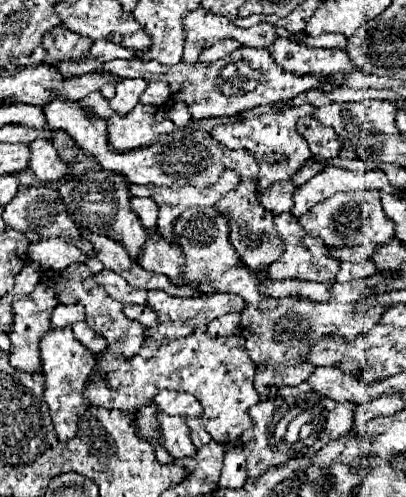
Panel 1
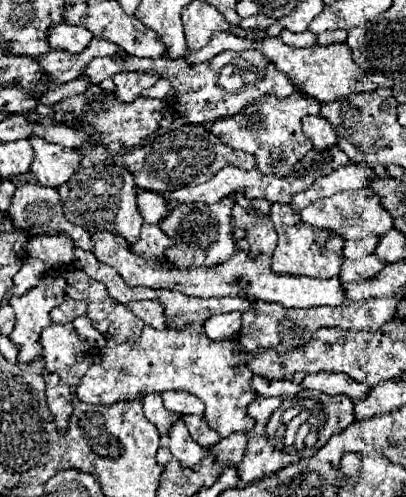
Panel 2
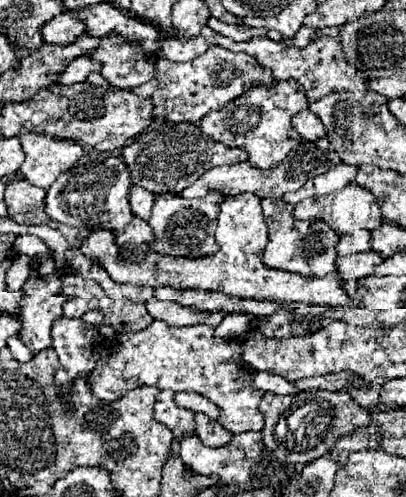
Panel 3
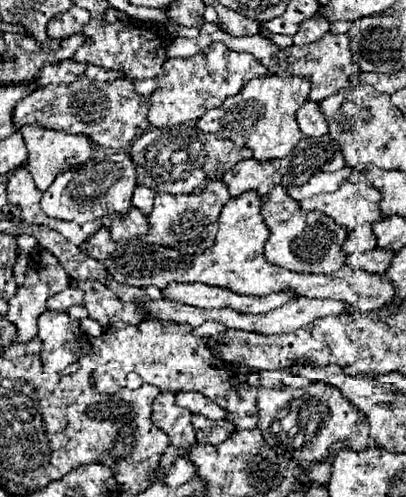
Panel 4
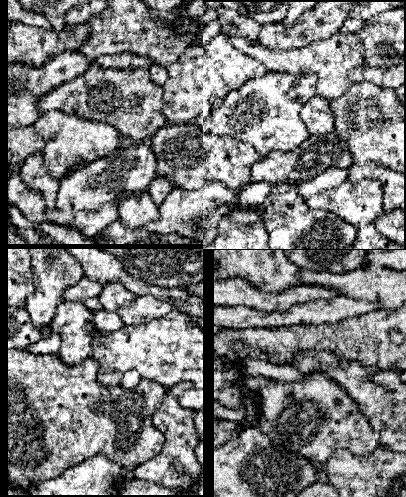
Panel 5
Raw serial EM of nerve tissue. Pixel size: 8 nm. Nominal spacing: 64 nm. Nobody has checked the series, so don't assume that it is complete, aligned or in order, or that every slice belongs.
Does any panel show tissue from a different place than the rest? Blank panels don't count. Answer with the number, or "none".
none

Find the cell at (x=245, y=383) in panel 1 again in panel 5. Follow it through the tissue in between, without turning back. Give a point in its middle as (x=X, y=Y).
(x=173, y=350)

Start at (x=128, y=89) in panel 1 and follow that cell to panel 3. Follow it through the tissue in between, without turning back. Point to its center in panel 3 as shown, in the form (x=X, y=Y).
(x=124, y=70)

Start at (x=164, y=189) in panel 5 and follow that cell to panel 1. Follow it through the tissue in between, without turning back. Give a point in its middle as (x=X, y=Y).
(x=147, y=211)

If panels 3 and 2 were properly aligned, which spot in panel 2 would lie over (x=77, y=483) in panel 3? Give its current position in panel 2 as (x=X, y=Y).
(x=67, y=483)

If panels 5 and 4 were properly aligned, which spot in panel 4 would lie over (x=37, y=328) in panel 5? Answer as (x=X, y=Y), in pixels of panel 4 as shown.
(x=22, y=330)

